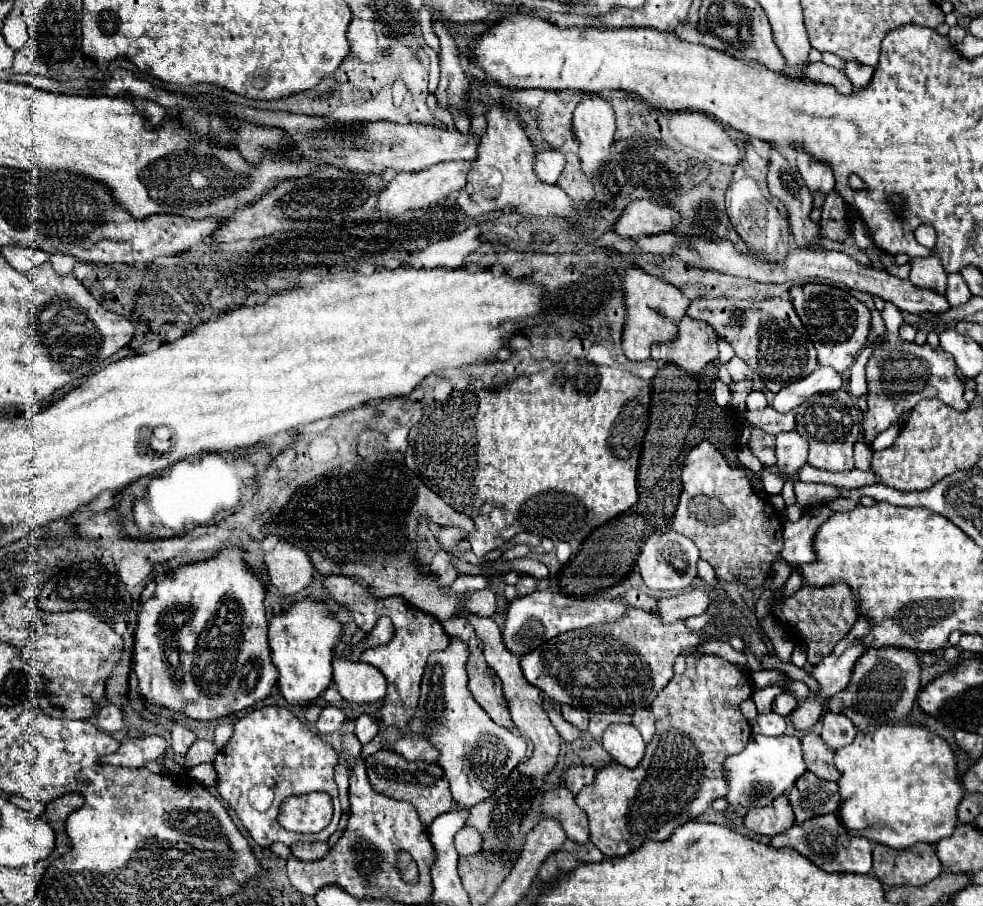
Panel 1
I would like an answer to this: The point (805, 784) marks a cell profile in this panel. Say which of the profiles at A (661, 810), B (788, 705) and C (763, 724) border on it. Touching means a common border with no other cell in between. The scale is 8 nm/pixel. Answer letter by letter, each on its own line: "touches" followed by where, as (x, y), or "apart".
A: apart
B: apart
C: apart

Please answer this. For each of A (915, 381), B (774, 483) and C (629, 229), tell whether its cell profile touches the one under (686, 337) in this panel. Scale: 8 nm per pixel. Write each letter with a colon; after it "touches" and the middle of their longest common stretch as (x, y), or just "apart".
A: apart
B: apart
C: apart

